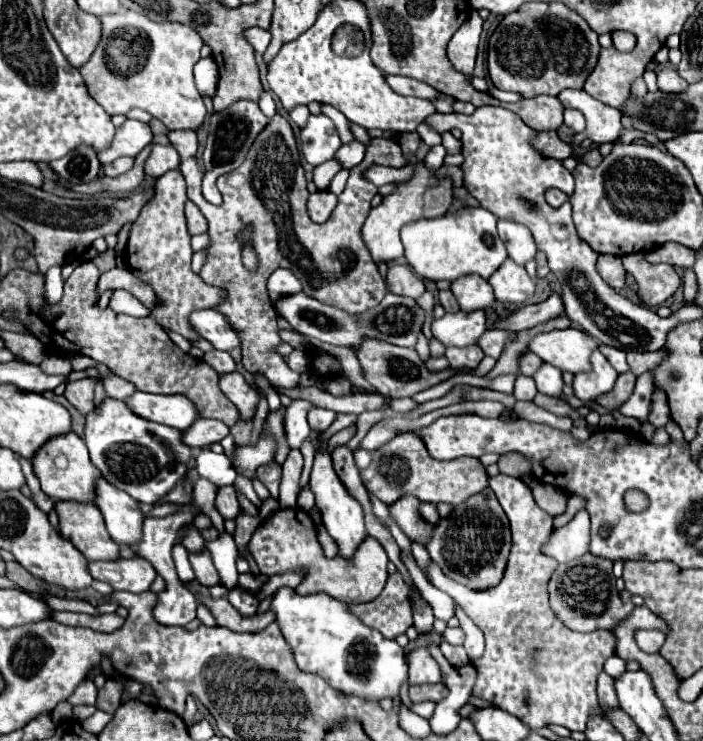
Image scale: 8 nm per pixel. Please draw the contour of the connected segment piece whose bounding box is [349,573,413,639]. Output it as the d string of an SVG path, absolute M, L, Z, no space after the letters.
M393 573L377 599L361 605L349 605L349 613L359 617L367 627L379 631L385 639L395 639L413 625L411 593L413 589L405 583L401 573Z

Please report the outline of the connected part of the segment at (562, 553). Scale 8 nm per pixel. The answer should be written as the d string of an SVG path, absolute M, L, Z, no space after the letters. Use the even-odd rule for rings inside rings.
M579 511L571 523L555 529L541 551L557 563L569 563L587 553L589 547L589 515Z

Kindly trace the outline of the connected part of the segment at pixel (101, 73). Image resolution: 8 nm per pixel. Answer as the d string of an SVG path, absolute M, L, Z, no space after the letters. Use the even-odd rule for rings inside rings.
M121 11L121 13L113 13L113 15L103 15L101 19L101 41L97 45L97 49L93 51L93 55L89 57L89 61L79 69L85 81L85 87L89 91L89 95L109 113L109 115L125 115L129 109L139 107L147 113L151 113L153 117L157 117L167 131L177 131L177 129L191 129L197 131L207 115L205 103L195 87L193 81L193 65L201 59L199 51L203 47L201 37L197 37L197 33L193 33L193 29L189 29L187 25L181 23L153 23L149 21L145 15L141 13L133 13L133 11Z

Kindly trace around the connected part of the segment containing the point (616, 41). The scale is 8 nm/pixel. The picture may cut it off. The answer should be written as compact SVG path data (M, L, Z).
M613 31L613 47L619 51L631 51L635 45L635 37L627 31Z

